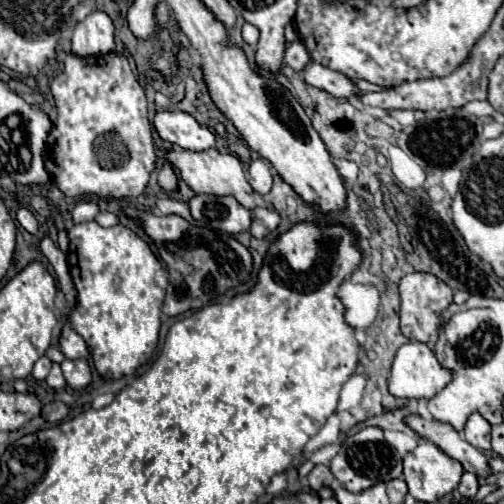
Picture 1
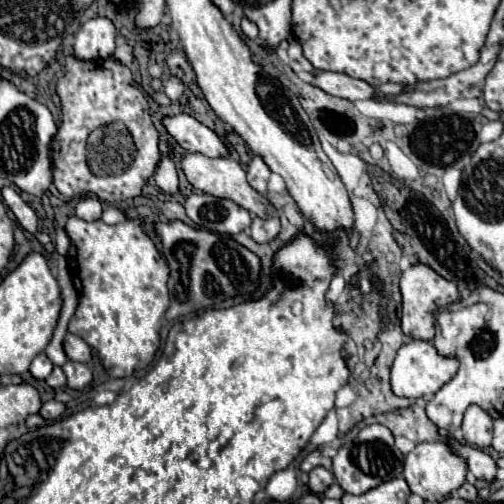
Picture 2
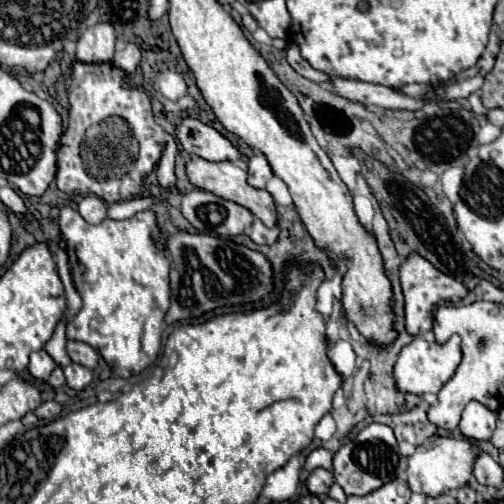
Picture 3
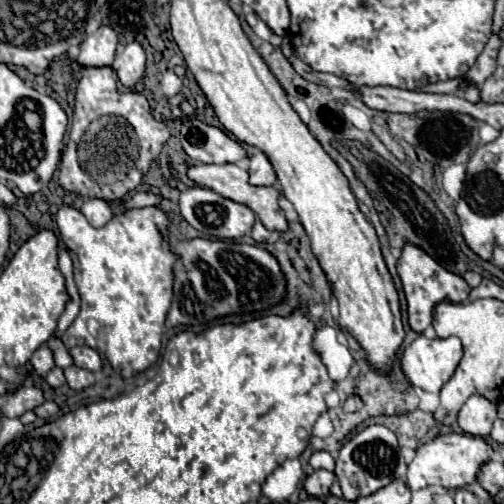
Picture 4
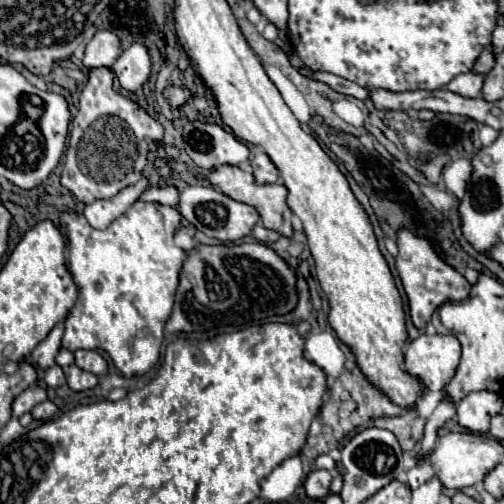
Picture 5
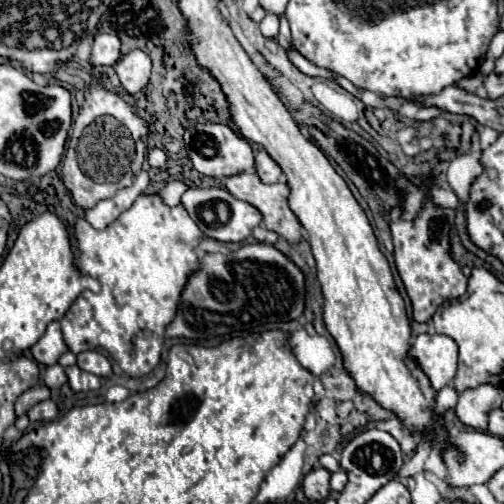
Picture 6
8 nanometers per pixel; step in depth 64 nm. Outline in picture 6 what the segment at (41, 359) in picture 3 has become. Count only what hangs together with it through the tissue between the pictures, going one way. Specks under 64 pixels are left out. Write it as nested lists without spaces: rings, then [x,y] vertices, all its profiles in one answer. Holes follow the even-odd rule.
[[[52,322],[46,330],[46,334],[32,346],[32,356],[38,364],[44,366],[52,366],[58,362],[60,354],[64,354],[68,350],[68,346],[62,340],[62,330],[60,330],[60,322]]]

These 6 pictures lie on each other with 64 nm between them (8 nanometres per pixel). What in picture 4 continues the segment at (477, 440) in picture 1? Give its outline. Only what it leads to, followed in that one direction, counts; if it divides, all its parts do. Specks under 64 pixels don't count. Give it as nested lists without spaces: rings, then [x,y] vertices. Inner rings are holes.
[[[470,396],[458,414],[458,426],[464,430],[464,434],[478,438],[490,436],[494,420],[496,420],[496,404],[484,400],[482,396]]]

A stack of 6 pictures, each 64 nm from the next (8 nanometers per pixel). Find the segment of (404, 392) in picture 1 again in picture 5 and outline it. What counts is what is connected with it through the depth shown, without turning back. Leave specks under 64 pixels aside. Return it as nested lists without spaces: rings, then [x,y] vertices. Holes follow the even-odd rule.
[[[420,334],[406,346],[406,372],[420,380],[426,390],[440,392],[454,376],[460,362],[460,342],[456,336]]]

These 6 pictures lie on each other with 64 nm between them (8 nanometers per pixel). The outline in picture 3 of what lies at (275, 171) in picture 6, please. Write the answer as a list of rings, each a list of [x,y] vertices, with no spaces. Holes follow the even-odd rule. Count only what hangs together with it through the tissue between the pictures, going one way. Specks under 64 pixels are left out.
[[[254,154],[248,160],[248,184],[254,188],[264,188],[266,182],[272,178],[272,170],[268,166],[268,160],[264,158],[264,154]]]

